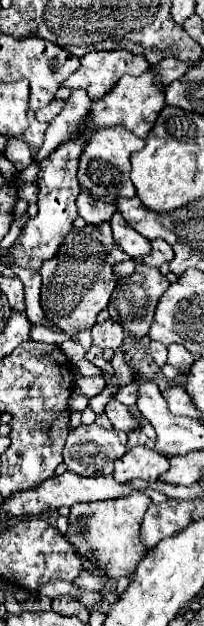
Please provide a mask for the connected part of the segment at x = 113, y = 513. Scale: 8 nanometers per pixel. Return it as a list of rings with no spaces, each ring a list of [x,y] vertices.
[[[132,491],[132,495],[124,499],[78,503],[70,509],[70,527],[66,537],[74,545],[76,553],[84,555],[100,571],[100,575],[106,579],[106,587],[114,587],[120,577],[132,579],[136,563],[144,559],[148,547],[140,539],[140,525],[150,503],[152,501],[146,493]]]

